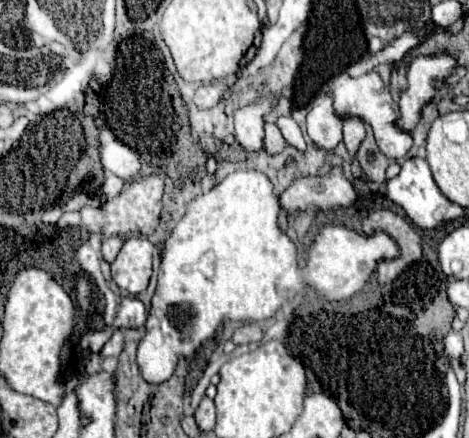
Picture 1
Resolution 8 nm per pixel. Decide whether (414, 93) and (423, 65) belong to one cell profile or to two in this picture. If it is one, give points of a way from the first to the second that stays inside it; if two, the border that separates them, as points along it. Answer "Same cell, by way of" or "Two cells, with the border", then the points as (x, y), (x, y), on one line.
Same cell, by way of (416, 79)

